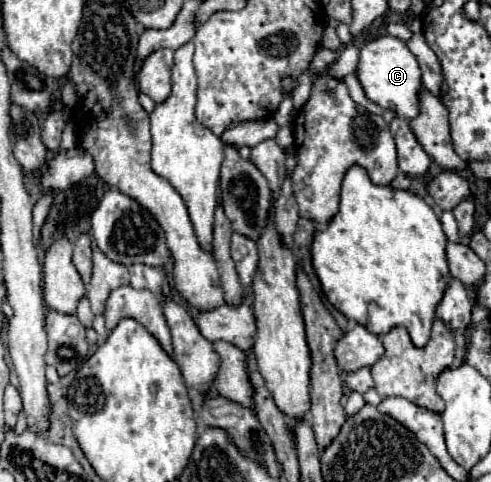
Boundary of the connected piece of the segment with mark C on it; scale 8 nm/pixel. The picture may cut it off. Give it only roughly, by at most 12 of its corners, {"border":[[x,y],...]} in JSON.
{"border":[[404,41],[360,49],[366,97],[398,117],[420,113],[422,71]]}

